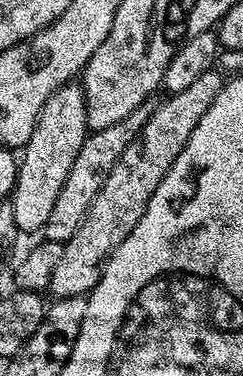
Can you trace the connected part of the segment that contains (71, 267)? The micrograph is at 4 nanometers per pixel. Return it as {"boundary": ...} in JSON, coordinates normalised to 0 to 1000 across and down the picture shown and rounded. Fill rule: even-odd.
{"boundary":[[[881,184],[835,194],[835,205],[790,221],[753,247],[720,247],[634,282],[605,332],[506,396],[506,418],[473,428],[457,460],[440,460],[440,481],[424,481],[424,503],[391,513],[391,535],[374,535],[374,556],[358,556],[358,577],[342,577],[342,598],[309,609],[309,620],[276,644],[243,681],[226,729],[210,737],[193,774],[218,795],[272,795],[309,785],[362,787],[407,747],[432,713],[432,697],[490,662],[490,652],[572,598],[572,577],[605,556],[605,535],[654,503],[654,481],[687,471],[704,439],[753,407],[770,375],[786,375],[786,354],[802,354],[802,332],[835,322],[835,301],[868,290],[868,269],[909,245],[918,229],[914,191]]]}

